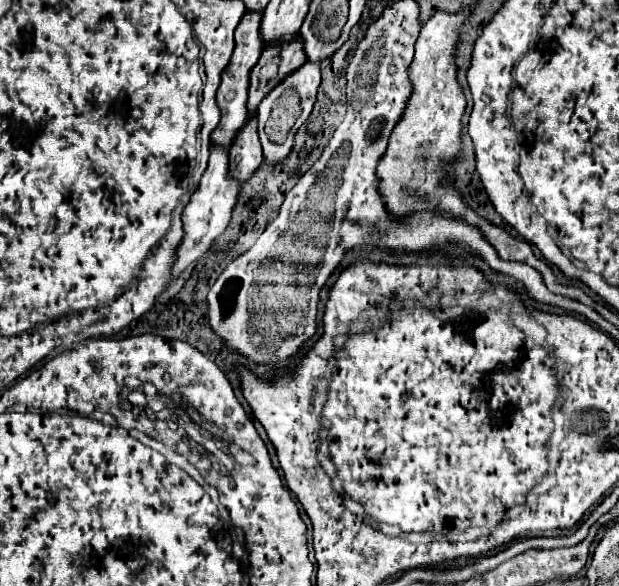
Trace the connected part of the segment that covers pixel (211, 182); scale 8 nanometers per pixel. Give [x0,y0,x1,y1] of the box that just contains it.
[174,144,242,276]

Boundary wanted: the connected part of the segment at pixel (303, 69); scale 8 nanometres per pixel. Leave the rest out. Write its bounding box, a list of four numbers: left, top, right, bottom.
[258,60,320,162]

